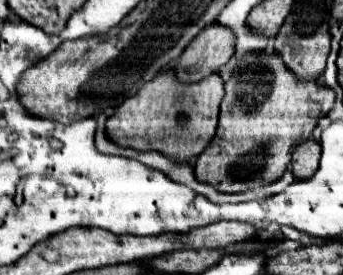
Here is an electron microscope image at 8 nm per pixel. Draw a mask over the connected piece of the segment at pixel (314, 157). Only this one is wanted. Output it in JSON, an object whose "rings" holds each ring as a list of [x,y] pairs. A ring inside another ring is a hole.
{"rings":[[[307,139],[297,145],[291,161],[291,169],[297,179],[307,179],[319,169],[321,145],[315,139]]]}

